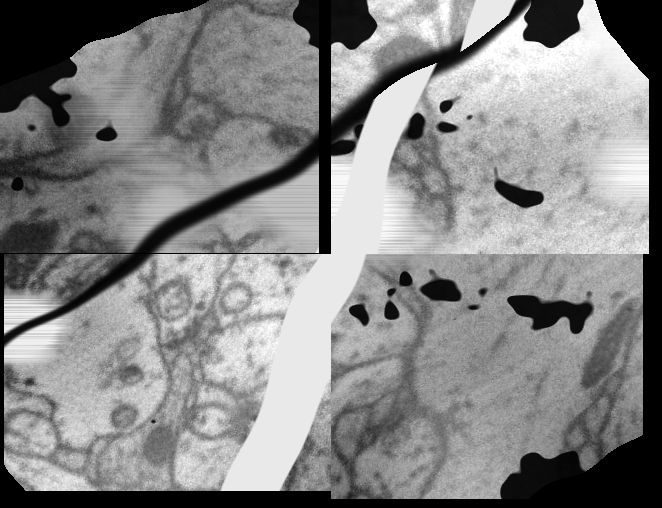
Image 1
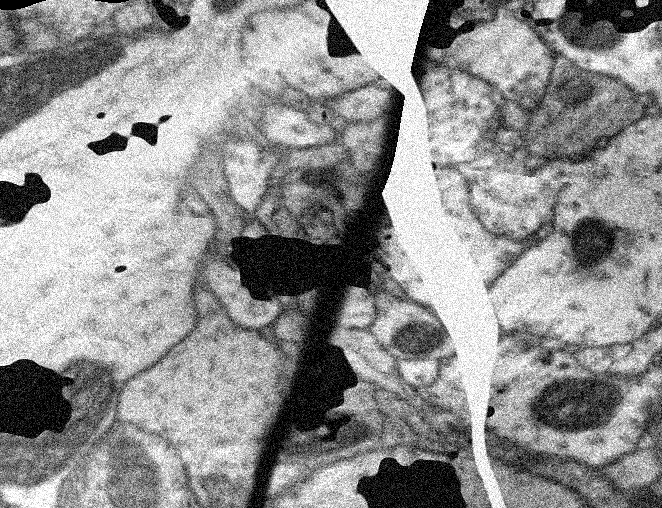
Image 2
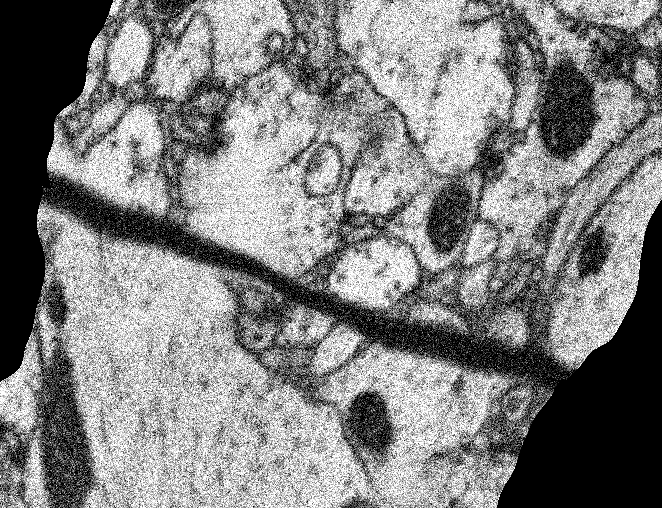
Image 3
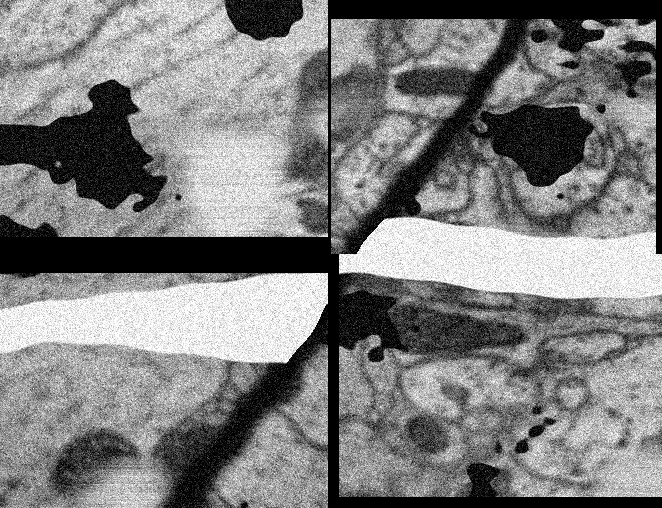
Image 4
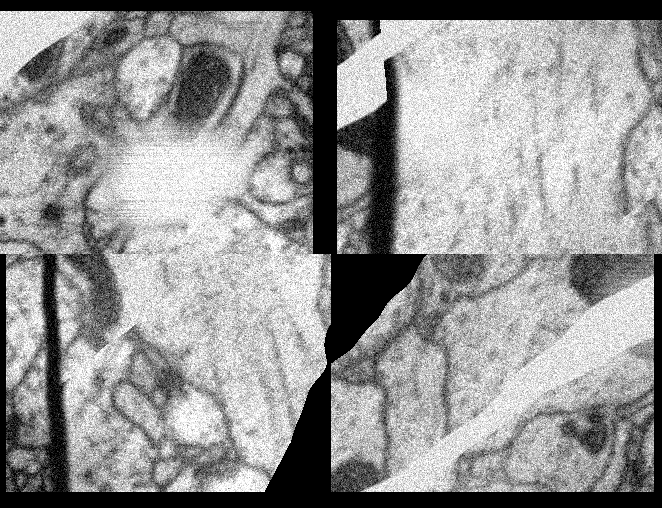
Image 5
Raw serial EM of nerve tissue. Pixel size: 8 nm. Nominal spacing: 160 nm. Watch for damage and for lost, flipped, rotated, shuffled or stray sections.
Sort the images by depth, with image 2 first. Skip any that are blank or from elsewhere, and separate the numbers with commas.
2, 3, 1, 5, 4

